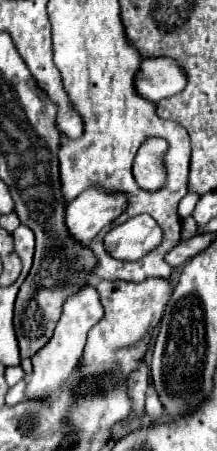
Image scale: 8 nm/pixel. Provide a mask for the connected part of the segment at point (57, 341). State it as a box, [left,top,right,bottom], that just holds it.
[27,286,103,400]

